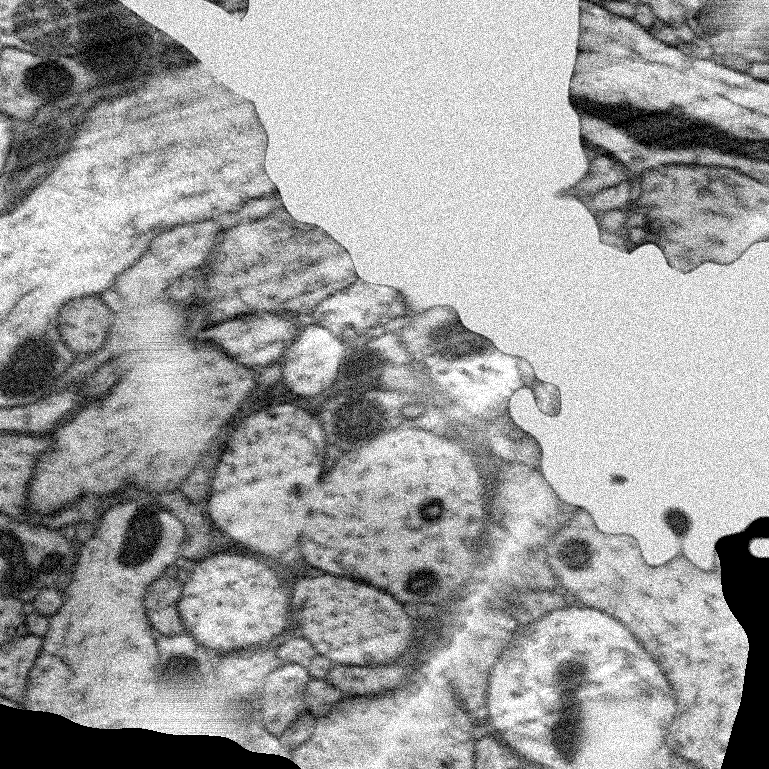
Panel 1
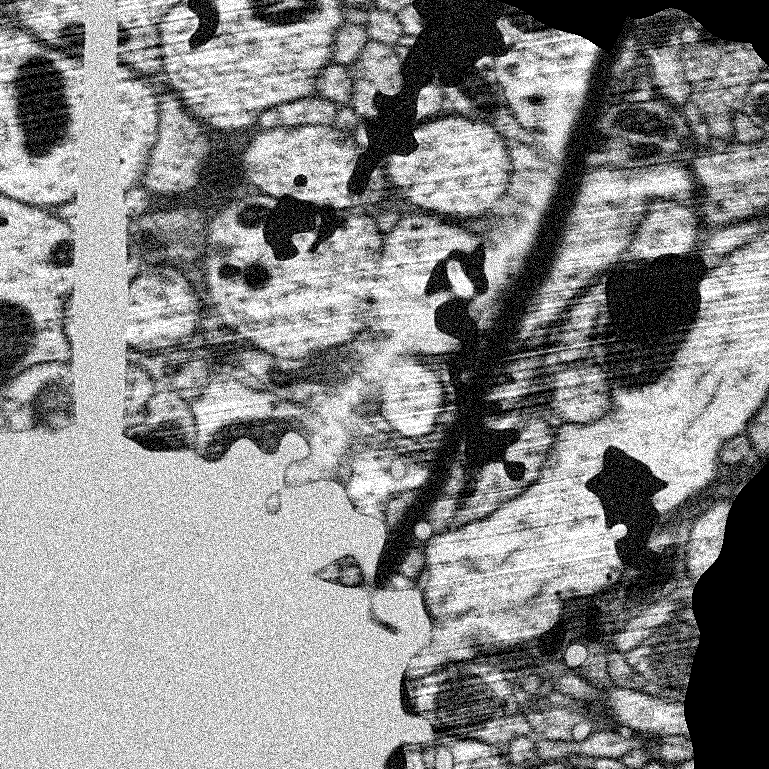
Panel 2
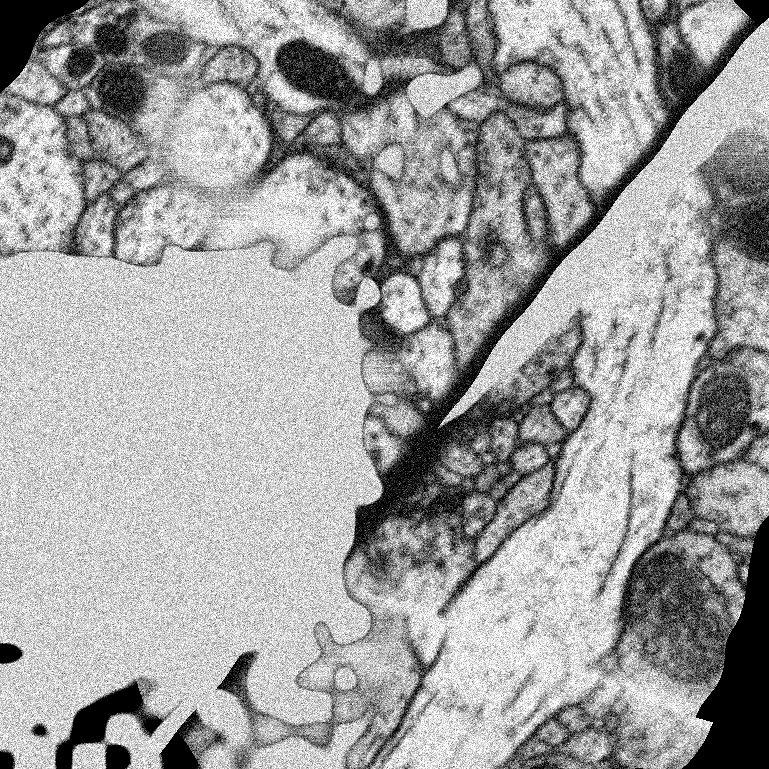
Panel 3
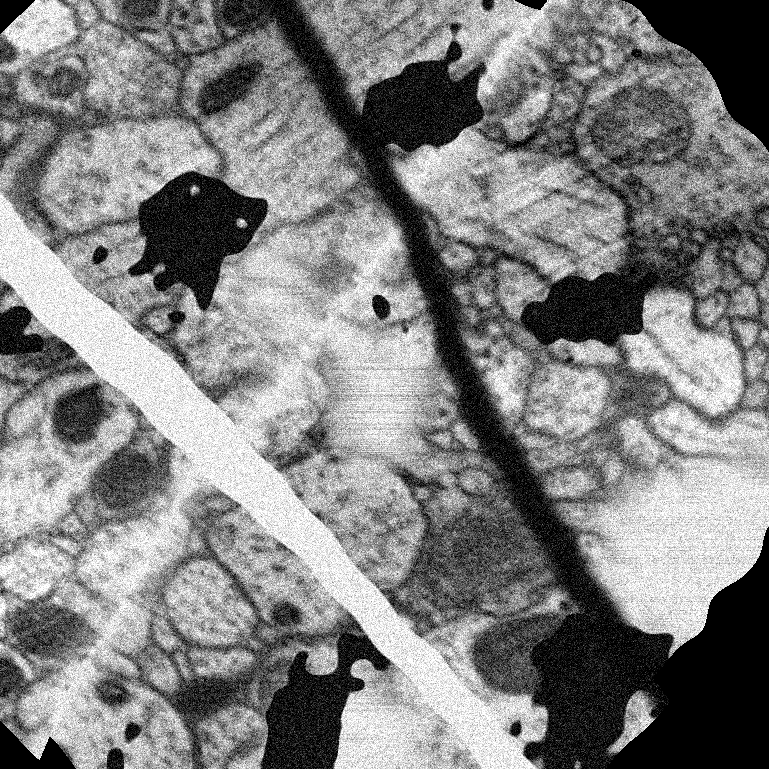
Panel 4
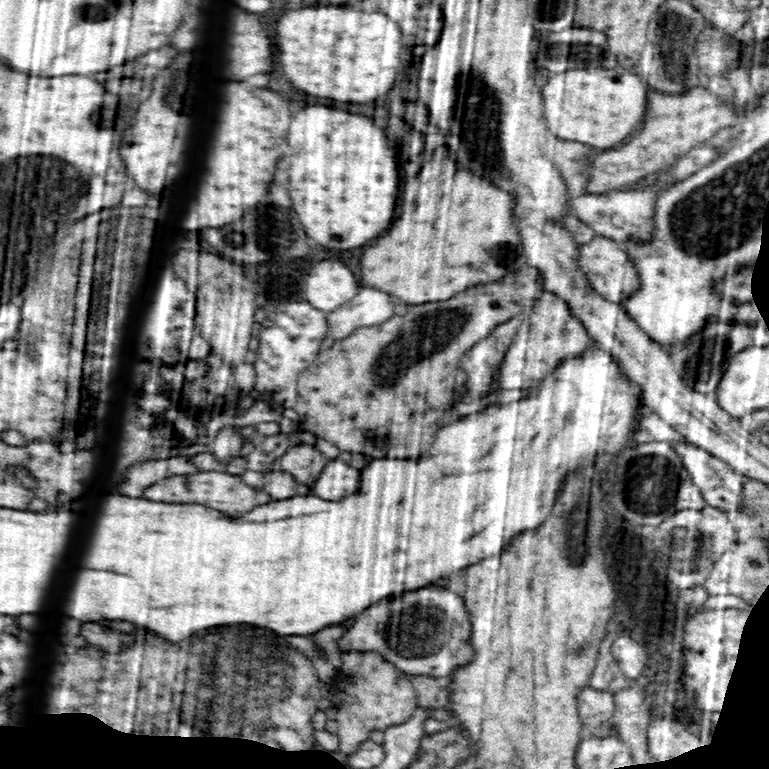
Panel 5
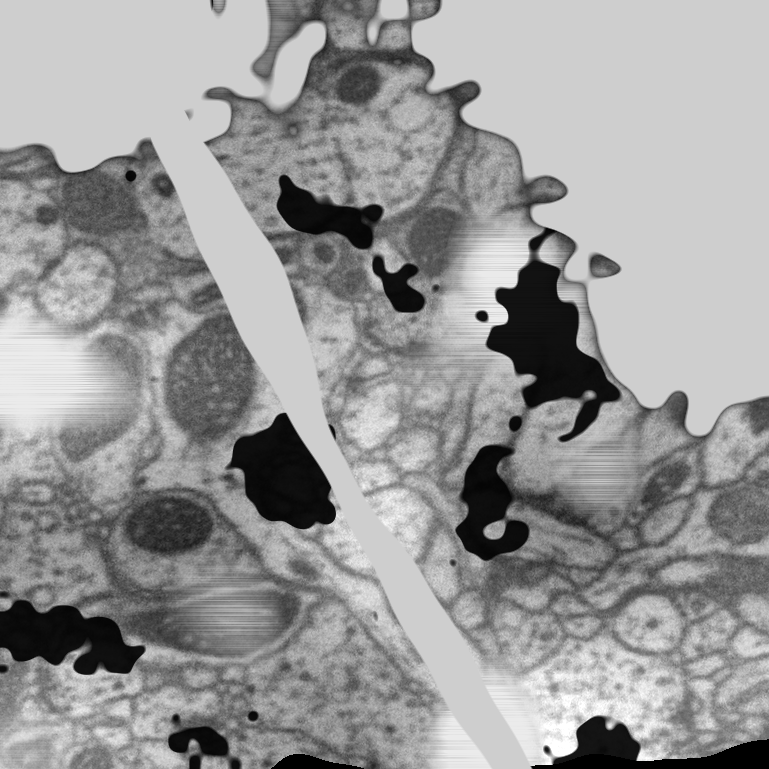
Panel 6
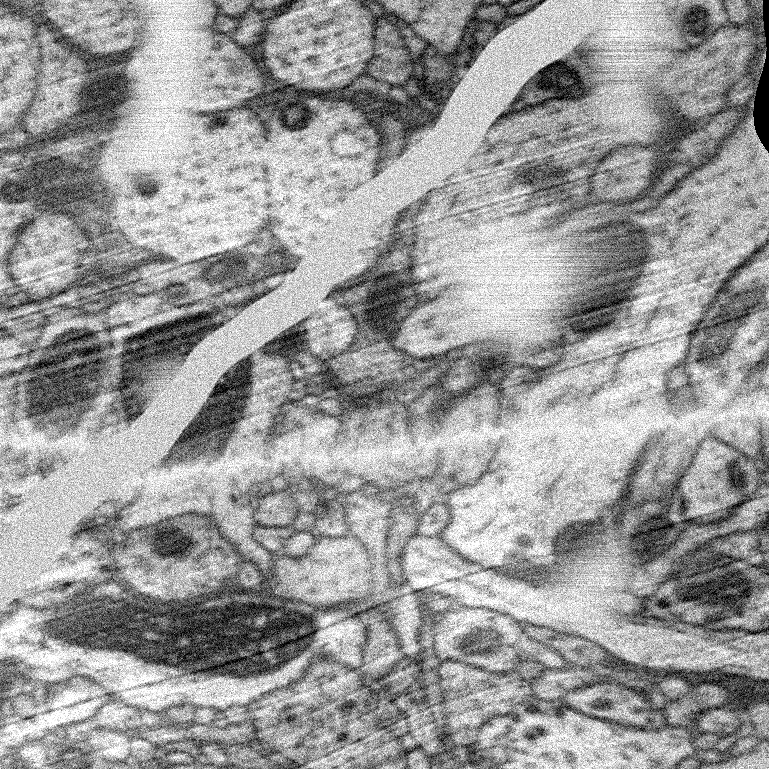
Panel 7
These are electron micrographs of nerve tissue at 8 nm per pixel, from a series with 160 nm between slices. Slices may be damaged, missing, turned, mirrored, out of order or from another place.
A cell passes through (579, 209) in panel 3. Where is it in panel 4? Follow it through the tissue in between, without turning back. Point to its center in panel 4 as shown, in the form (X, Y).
(113, 172)

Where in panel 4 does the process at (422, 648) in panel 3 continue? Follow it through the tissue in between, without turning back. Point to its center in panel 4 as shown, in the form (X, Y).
(746, 436)

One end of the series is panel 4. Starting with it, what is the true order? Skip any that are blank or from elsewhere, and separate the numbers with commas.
4, 5, 3, 1, 2, 7, 6

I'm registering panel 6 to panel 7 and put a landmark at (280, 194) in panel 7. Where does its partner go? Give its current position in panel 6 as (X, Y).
(353, 173)

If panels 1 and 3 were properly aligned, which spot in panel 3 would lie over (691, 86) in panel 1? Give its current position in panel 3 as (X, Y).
(489, 728)

